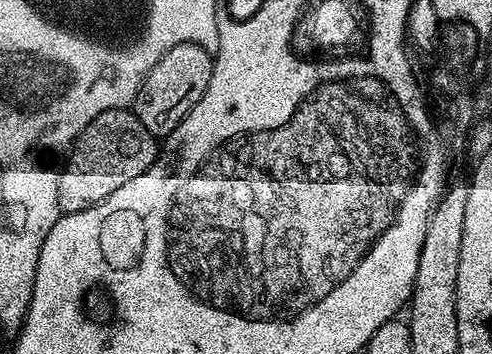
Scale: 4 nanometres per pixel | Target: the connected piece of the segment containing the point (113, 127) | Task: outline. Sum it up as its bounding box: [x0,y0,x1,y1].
[58,108,159,213]

